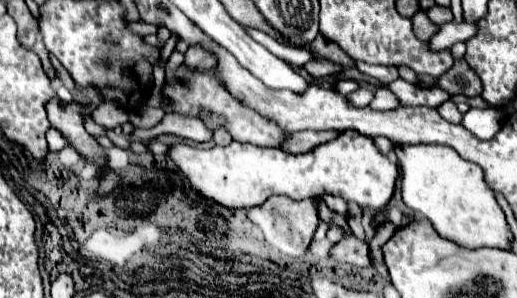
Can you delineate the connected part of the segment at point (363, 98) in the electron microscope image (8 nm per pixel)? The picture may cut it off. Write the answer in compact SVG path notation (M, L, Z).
M359 87L357 91L347 95L347 101L351 101L351 105L355 105L355 107L365 107L371 103L371 99L373 99L373 91L369 91L365 87Z

